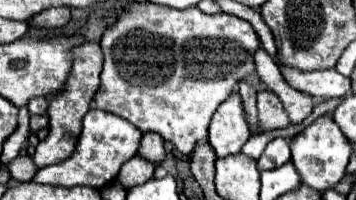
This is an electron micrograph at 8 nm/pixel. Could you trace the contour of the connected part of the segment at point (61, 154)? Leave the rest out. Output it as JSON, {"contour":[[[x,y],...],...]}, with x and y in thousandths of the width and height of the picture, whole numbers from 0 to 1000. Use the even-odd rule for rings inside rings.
{"contour":[[[242,210],[242,220],[208,240],[208,320],[202,320],[197,390],[185,400],[180,450],[169,450],[163,470],[152,470],[140,490],[140,530],[135,530],[140,660],[135,660],[129,700],[118,700],[101,730],[101,760],[90,780],[90,800],[101,810],[107,840],[124,840],[124,830],[140,830],[140,820],[163,820],[163,810],[185,800],[197,780],[197,760],[208,760],[208,730],[219,720],[219,670],[230,650],[230,590],[253,550],[258,490],[264,490],[270,450],[281,440],[281,350],[287,350],[281,220]]]}

